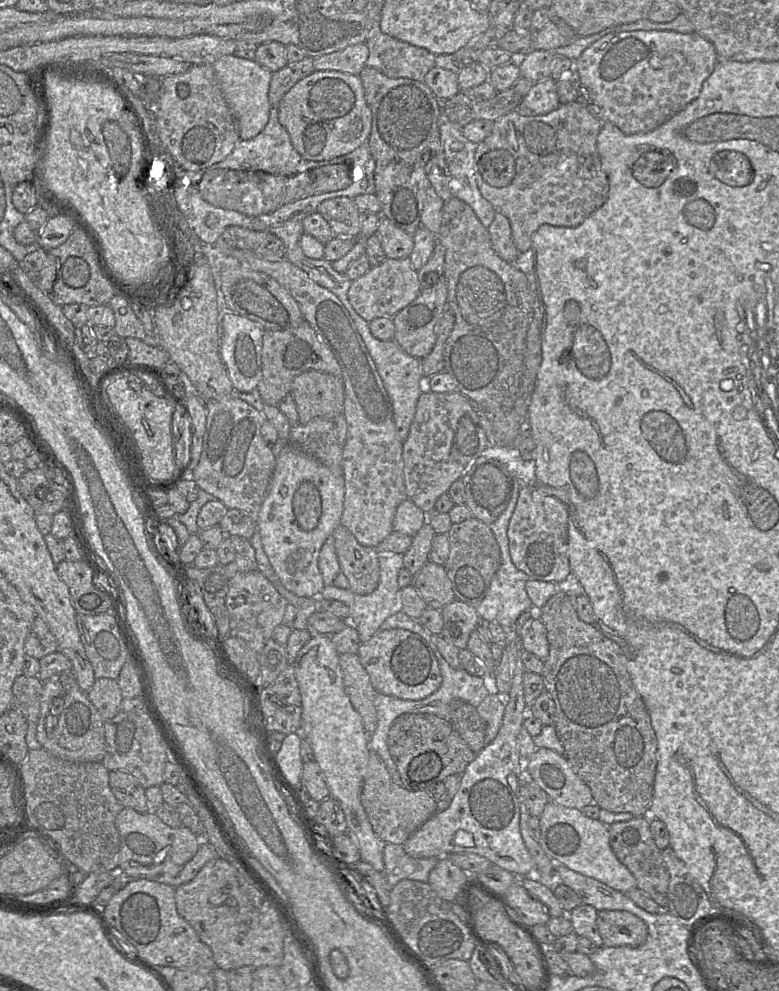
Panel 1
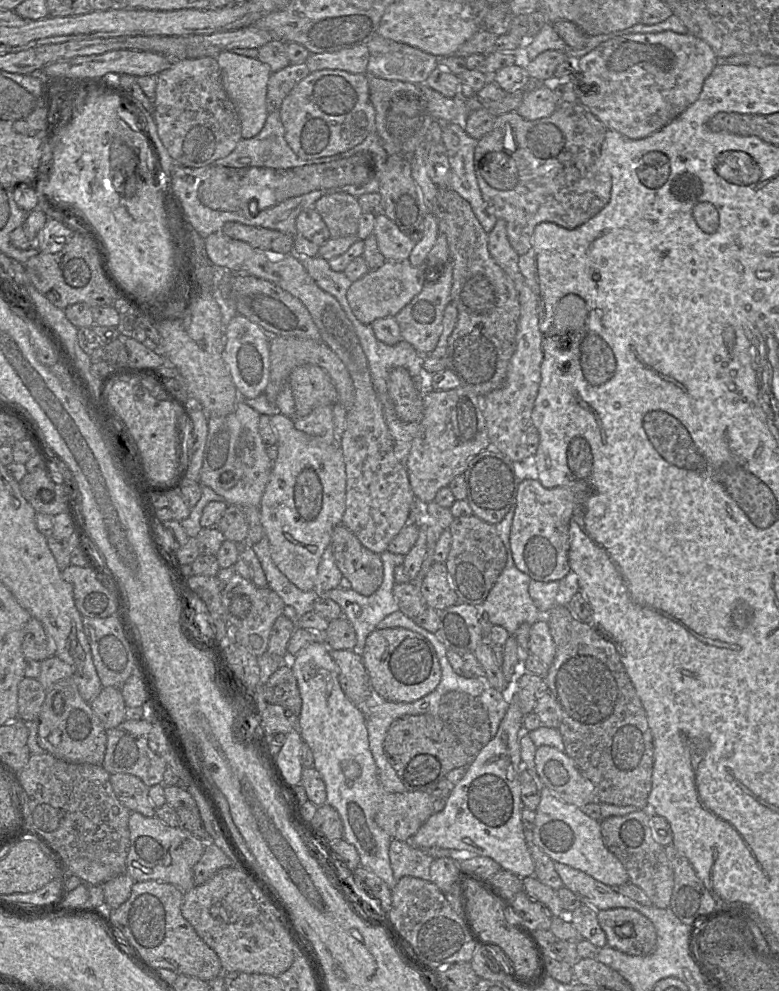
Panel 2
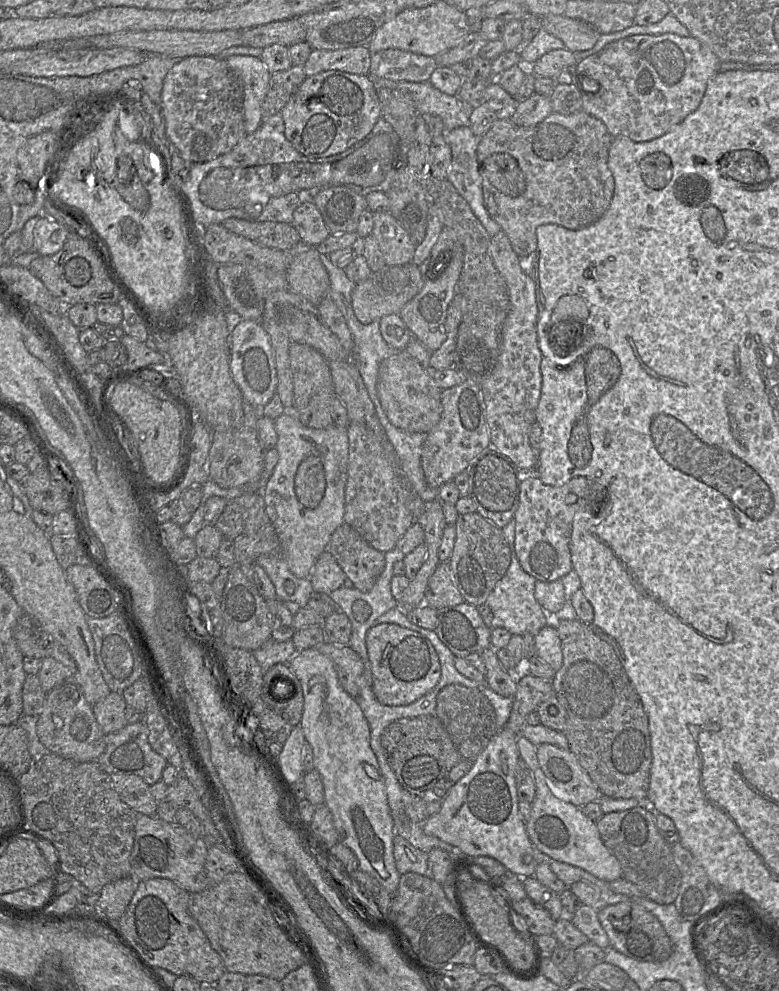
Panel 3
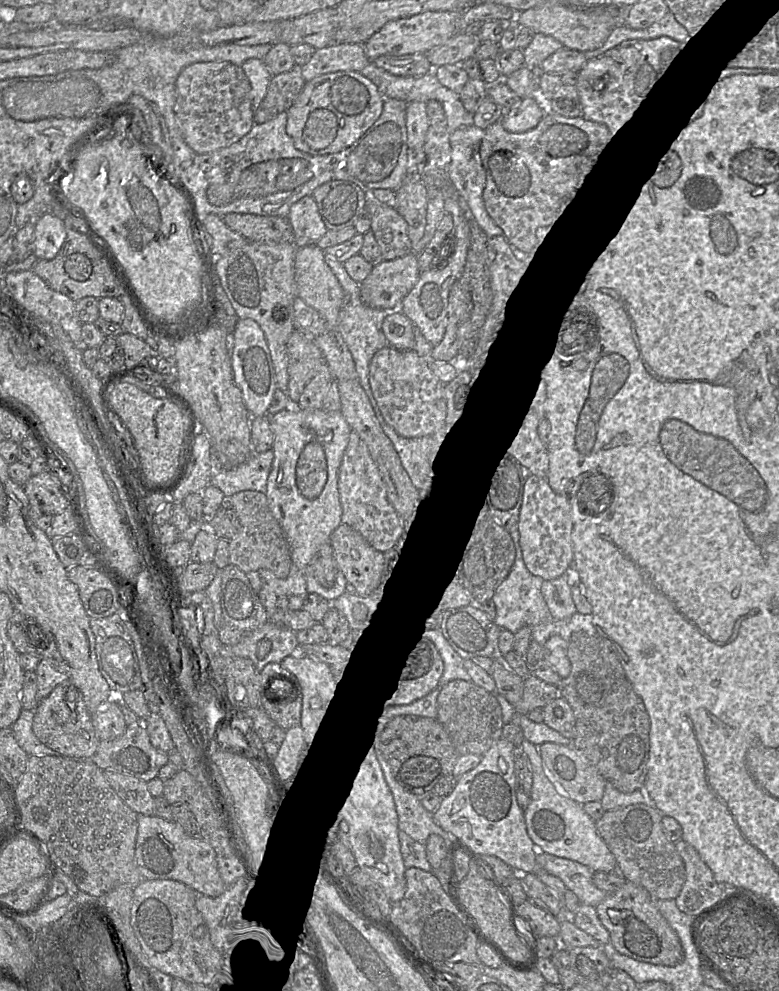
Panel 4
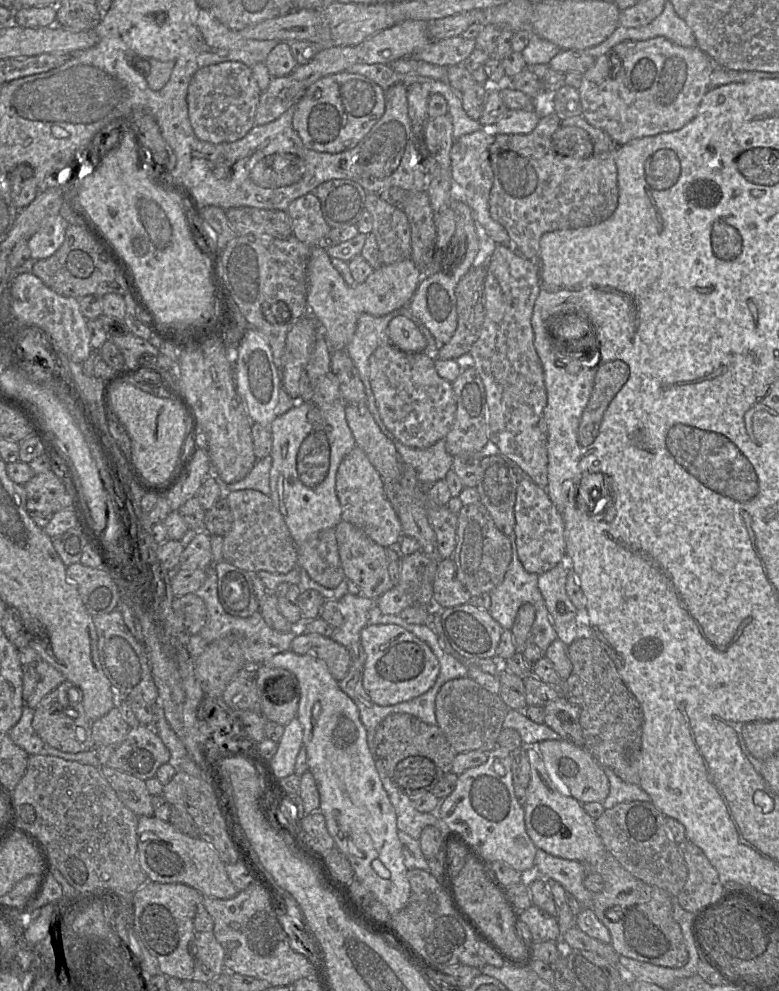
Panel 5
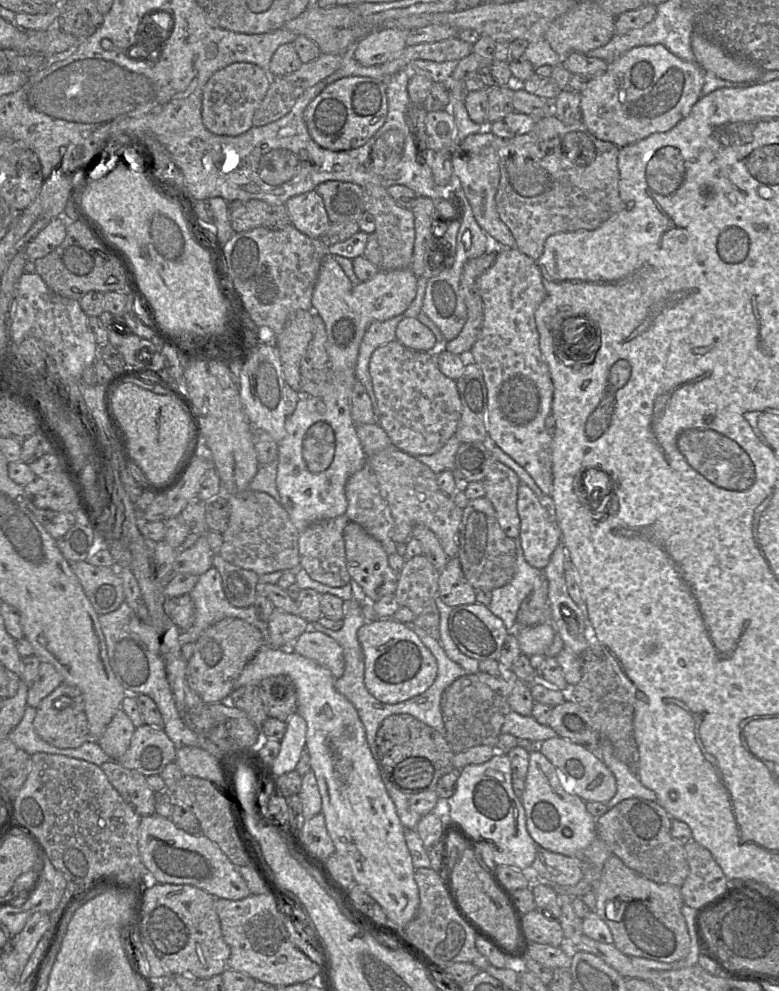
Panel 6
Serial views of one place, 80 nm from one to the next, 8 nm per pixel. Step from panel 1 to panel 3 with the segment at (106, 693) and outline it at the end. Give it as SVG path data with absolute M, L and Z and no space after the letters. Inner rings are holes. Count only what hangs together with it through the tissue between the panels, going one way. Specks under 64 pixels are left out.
M112 691L92 706L95 719L105 735L118 732L128 724L125 719L126 706L122 694Z

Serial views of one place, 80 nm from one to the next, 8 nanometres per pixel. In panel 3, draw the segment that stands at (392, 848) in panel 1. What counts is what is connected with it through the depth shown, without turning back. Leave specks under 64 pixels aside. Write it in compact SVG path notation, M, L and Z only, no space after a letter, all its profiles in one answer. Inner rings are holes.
M394 834L393 837L393 857L400 875L413 872L431 878L428 853L415 848L409 841L398 834Z

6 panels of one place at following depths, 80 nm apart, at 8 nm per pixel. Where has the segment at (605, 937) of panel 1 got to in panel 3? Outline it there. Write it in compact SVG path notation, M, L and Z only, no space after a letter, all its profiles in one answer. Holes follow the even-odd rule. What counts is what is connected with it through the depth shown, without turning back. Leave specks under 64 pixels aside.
M635 900L609 905L597 911L598 920L606 932L609 944L618 952L639 961L664 961L673 951L669 936L660 921Z

